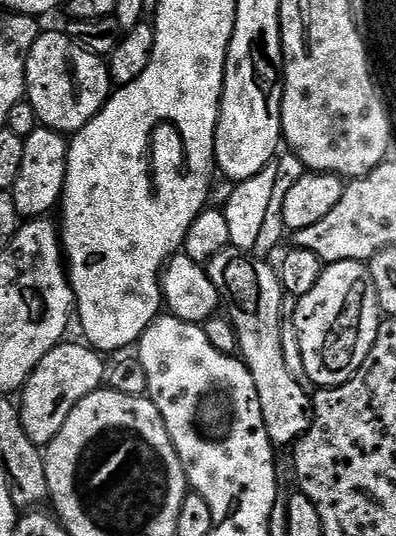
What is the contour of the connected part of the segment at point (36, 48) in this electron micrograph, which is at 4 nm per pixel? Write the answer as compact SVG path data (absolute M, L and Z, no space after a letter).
M40 31L27 59L25 99L37 110L42 127L64 134L80 132L103 109L112 91L109 64L104 57L85 50L66 31Z

